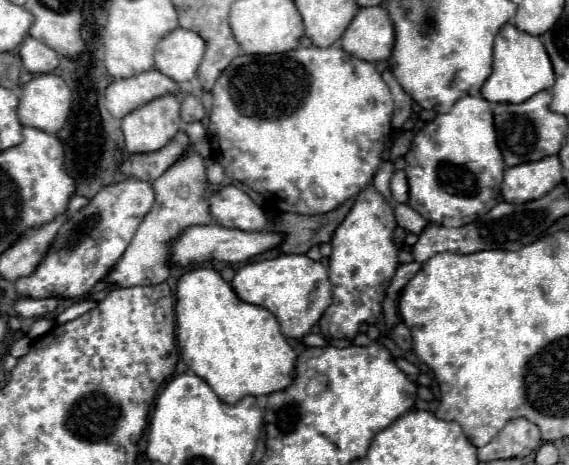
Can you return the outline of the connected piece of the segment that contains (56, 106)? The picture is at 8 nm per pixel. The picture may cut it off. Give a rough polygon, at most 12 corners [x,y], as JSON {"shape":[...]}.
{"shape":[[54,73],[34,75],[20,91],[26,127],[58,133],[72,91]]}

